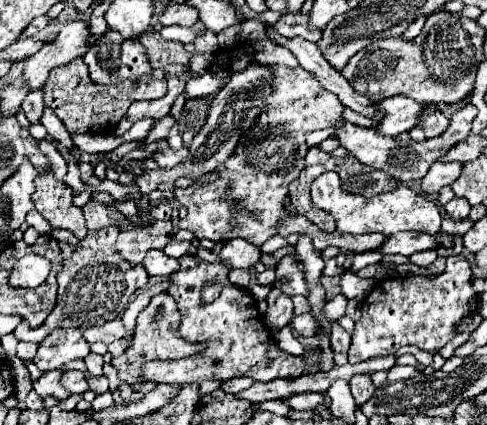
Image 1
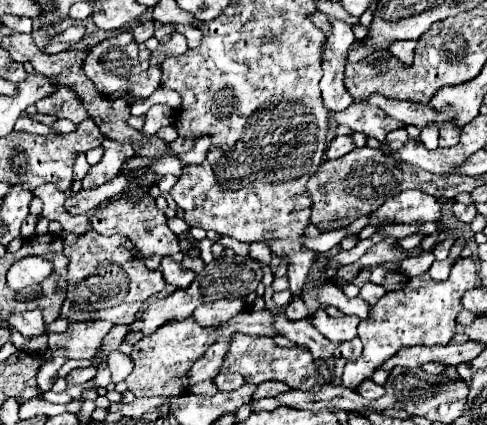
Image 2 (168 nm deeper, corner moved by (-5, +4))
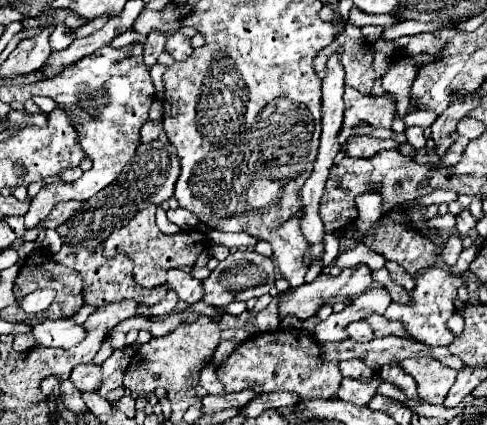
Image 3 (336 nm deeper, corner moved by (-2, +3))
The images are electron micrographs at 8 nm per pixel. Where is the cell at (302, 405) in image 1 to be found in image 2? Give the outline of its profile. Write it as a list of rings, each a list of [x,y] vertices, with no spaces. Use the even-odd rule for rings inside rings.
[[[262,382],[258,388],[256,388],[258,392],[254,392],[254,400],[260,400],[260,398],[268,398],[268,396],[280,396],[280,394],[284,394],[284,392],[290,392],[290,388],[288,386],[284,386],[284,384],[280,384],[280,382]]]

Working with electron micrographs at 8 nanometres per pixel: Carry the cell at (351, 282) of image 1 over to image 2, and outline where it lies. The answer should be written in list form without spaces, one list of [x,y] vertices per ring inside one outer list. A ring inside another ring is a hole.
[[[366,282],[366,284],[360,288],[360,296],[362,296],[362,300],[366,300],[370,306],[376,304],[376,302],[380,300],[380,296],[384,296],[384,294],[386,294],[384,286],[374,284],[374,282]]]

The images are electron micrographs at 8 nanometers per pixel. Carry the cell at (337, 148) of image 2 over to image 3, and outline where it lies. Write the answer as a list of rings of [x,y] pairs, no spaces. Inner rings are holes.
[[[353,137],[347,143],[347,157],[373,157],[387,149],[399,149],[399,143],[393,139],[375,139],[375,137]]]

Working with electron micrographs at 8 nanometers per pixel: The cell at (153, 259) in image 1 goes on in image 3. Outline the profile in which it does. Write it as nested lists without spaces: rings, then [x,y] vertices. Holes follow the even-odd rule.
[[[171,269],[167,273],[167,285],[169,289],[173,289],[181,301],[193,305],[197,301],[203,299],[205,291],[203,291],[203,283],[195,277],[191,277],[189,271],[181,271],[181,269]]]

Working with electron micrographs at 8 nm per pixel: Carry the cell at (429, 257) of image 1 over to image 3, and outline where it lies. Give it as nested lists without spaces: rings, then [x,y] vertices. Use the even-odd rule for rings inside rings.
[[[449,237],[449,241],[445,243],[445,251],[443,251],[443,261],[447,263],[447,265],[455,265],[457,263],[457,259],[459,259],[459,255],[461,255],[461,251],[463,251],[463,247],[461,247],[461,237]]]

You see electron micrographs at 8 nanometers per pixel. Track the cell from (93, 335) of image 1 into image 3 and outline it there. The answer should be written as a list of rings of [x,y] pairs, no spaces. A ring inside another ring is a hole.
[[[237,251],[229,255],[225,261],[219,263],[219,267],[209,275],[209,279],[203,281],[205,287],[205,297],[209,305],[225,307],[231,301],[247,301],[251,297],[261,297],[269,293],[269,289],[275,285],[275,271],[273,271],[273,261],[269,257],[259,255],[257,251]]]

